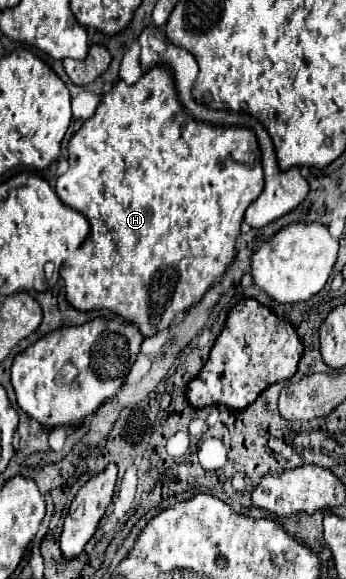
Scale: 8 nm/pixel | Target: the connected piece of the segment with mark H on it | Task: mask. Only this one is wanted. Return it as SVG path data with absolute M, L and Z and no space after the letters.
M157 64L149 68L137 84L129 86L127 82L119 80L111 94L105 94L91 118L83 122L83 126L77 130L77 134L69 142L69 170L57 178L55 182L55 192L61 198L63 204L75 208L81 212L89 224L91 224L91 234L83 242L81 248L73 252L63 252L65 264L61 266L61 278L67 290L67 300L71 302L73 308L77 310L111 310L115 314L121 314L125 320L133 322L139 326L143 336L153 336L173 322L173 318L191 308L201 300L201 296L211 288L211 284L229 268L233 256L235 256L235 238L239 236L239 226L243 222L247 206L263 192L263 170L261 170L261 152L259 144L253 136L251 128L237 126L237 128L221 128L213 126L209 122L201 122L193 118L187 108L183 108L177 88L175 88L175 78L171 70L163 64Z

